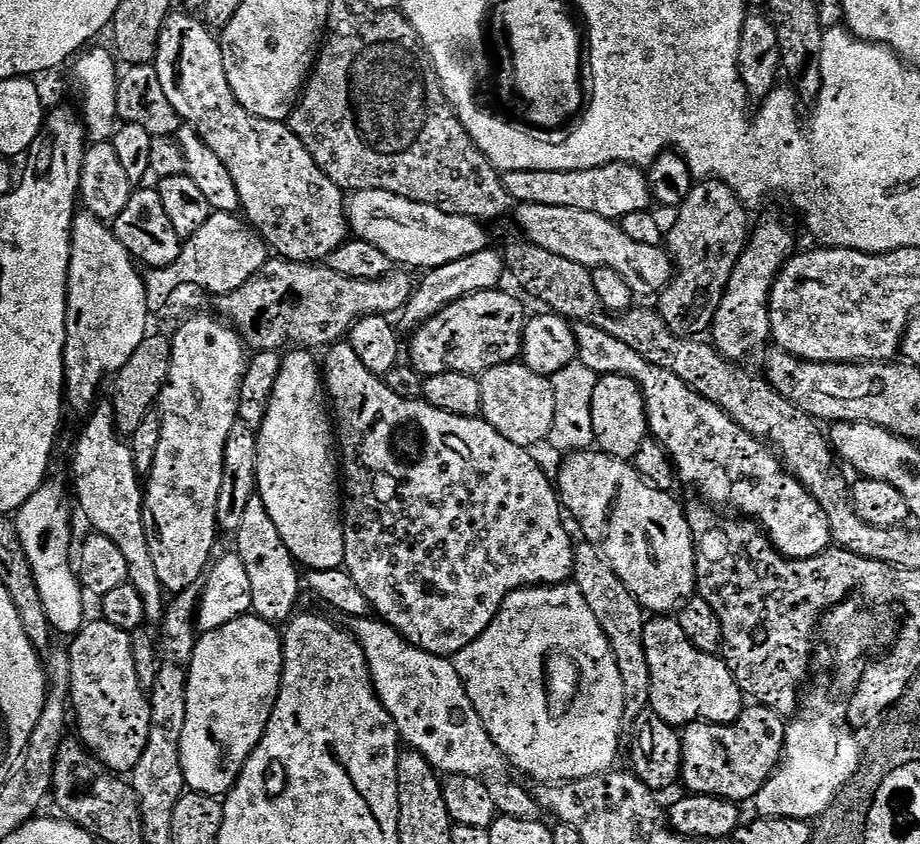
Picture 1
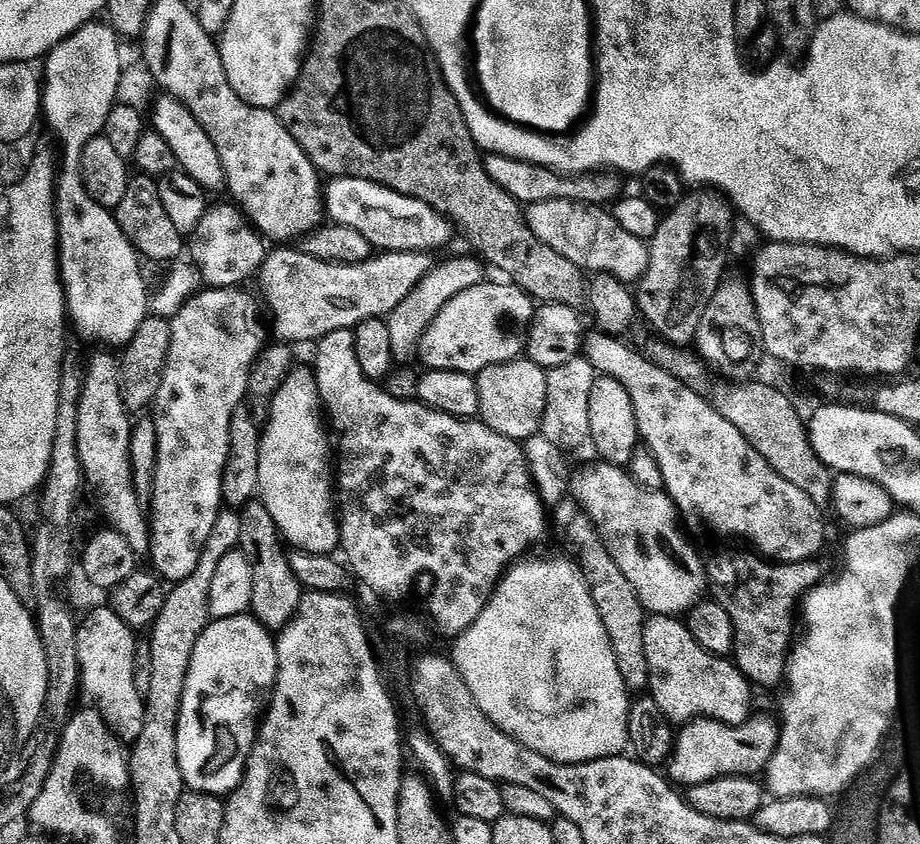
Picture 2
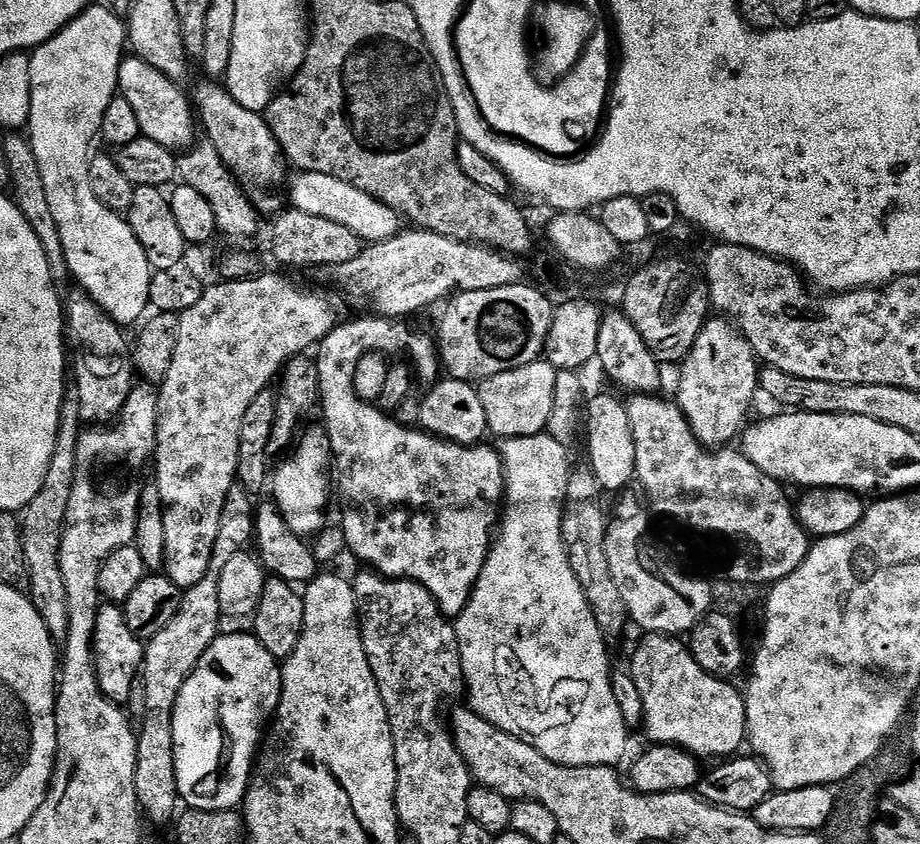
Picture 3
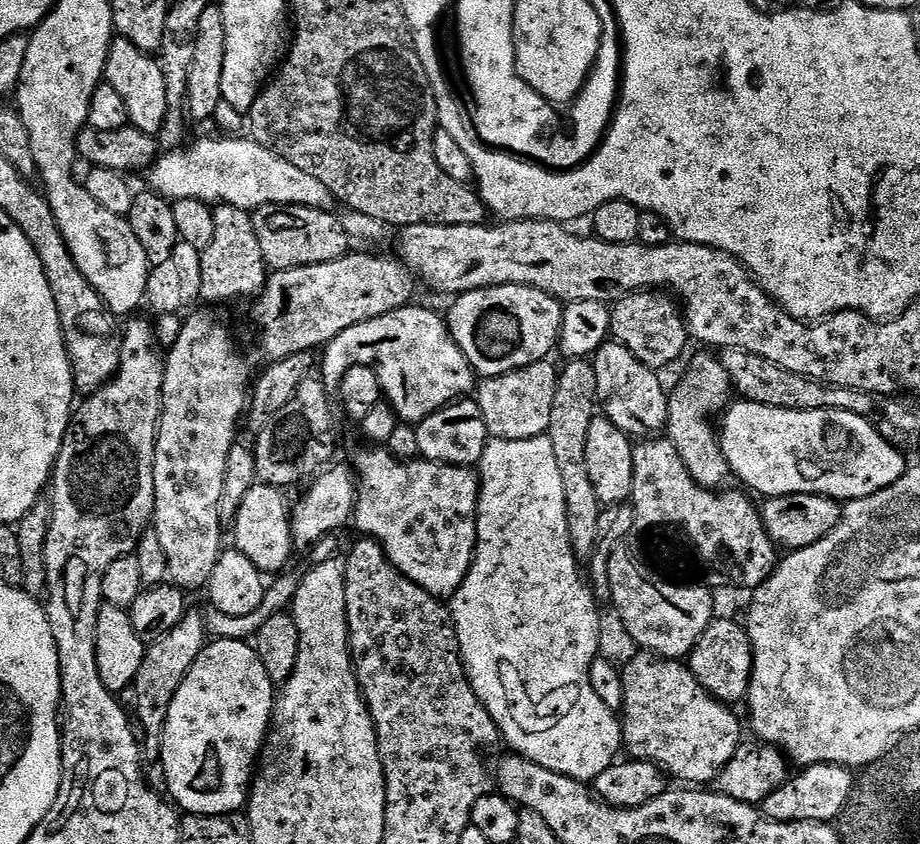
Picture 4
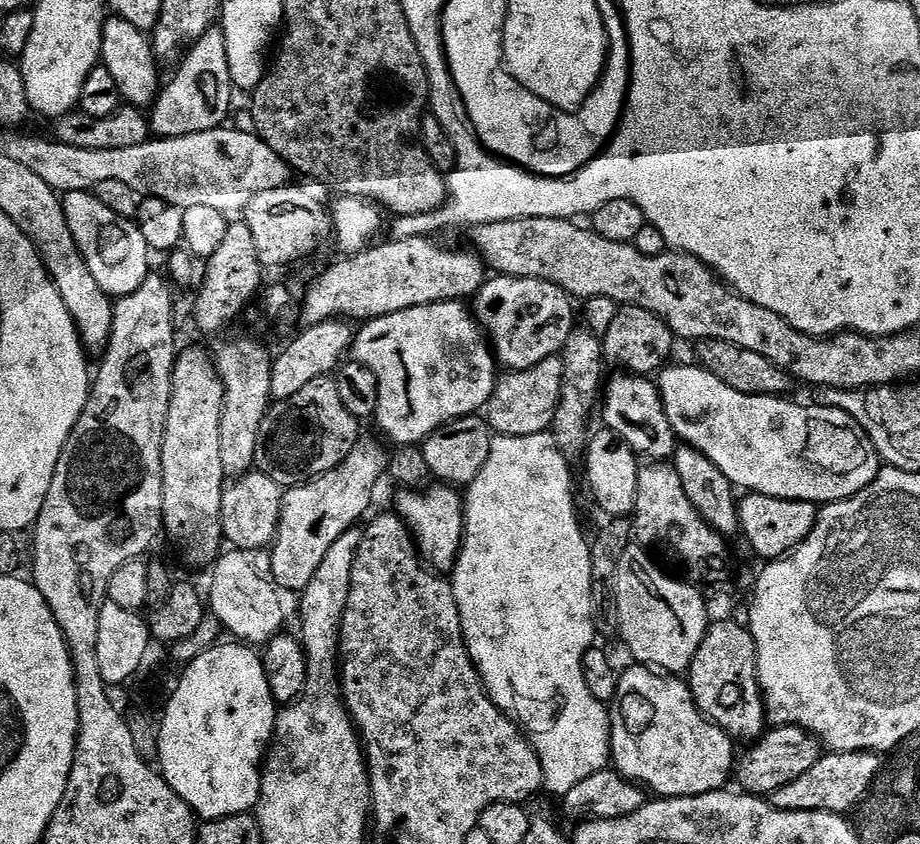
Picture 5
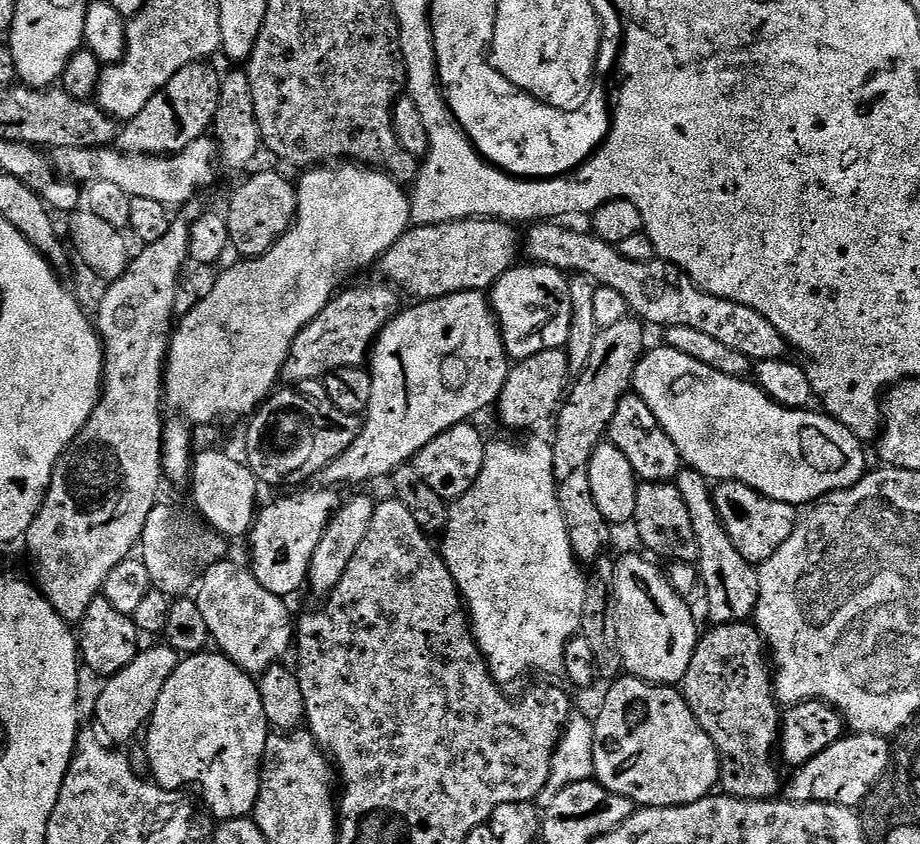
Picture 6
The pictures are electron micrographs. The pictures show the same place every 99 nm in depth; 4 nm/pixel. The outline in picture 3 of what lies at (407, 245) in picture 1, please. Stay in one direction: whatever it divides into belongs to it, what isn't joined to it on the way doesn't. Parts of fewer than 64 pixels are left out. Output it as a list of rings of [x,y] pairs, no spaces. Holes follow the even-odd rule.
[[[297,171],[296,177],[287,185],[288,200],[293,209],[314,218],[326,218],[330,222],[338,222],[338,226],[346,226],[346,230],[354,230],[362,242],[377,244],[383,240],[394,238],[402,231],[402,217],[390,210],[382,202],[378,202],[370,194],[358,190],[358,186],[350,186],[350,182],[342,182],[342,178],[334,178],[330,174]]]

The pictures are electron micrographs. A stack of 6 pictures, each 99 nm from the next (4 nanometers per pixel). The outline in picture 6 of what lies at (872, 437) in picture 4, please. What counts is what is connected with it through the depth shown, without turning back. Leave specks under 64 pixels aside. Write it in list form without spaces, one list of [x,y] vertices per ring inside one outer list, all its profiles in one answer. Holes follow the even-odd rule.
[[[667,345],[649,349],[635,368],[633,391],[658,418],[664,433],[674,442],[683,465],[712,482],[739,483],[758,493],[797,506],[815,505],[834,492],[852,488],[869,471],[865,445],[846,426],[823,411],[787,408],[774,402],[753,381],[711,370],[702,362]]]

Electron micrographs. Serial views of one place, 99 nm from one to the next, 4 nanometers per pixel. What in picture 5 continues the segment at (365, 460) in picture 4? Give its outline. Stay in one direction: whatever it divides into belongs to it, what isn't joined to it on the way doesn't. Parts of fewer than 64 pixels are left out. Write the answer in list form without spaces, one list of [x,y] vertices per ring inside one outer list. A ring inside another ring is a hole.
[[[436,487],[440,488],[397,491],[394,496],[394,512],[412,531],[412,538],[423,563],[431,566],[437,573],[448,574],[456,566],[456,556],[460,553],[460,543],[464,540],[464,500],[461,493],[460,496],[456,493],[459,491],[455,487]]]

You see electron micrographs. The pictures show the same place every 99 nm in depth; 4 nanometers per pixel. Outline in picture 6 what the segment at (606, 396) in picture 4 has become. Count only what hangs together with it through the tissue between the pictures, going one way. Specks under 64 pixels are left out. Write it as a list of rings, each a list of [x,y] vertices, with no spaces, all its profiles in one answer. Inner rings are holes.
[[[629,394],[618,402],[618,410],[614,410],[614,418],[608,427],[607,439],[626,456],[626,462],[630,462],[641,481],[649,484],[672,482],[682,471],[682,461],[674,442],[637,394]]]

